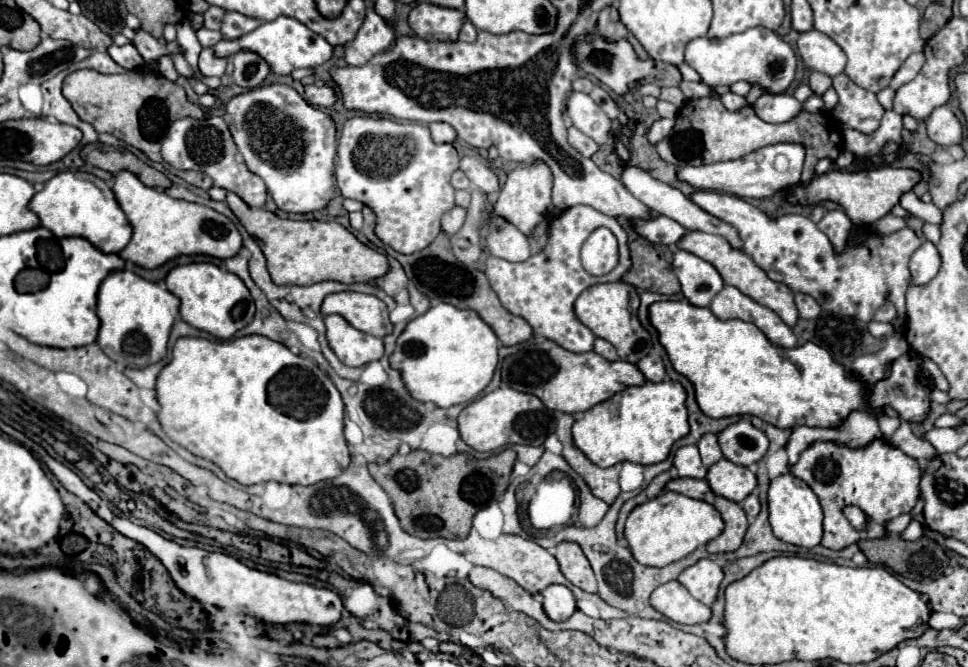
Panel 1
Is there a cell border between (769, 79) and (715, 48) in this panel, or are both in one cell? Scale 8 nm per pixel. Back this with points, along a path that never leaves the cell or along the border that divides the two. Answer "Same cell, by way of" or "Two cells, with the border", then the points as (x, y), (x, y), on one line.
Same cell, by way of (743, 66)

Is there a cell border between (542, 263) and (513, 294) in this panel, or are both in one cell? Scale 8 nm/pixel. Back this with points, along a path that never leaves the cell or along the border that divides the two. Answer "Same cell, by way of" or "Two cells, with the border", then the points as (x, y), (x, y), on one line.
Same cell, by way of (528, 281)

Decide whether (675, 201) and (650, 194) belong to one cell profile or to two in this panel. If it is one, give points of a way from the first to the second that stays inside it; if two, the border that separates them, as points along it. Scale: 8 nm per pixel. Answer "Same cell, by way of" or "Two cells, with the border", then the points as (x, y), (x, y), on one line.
Same cell, by way of (662, 199)

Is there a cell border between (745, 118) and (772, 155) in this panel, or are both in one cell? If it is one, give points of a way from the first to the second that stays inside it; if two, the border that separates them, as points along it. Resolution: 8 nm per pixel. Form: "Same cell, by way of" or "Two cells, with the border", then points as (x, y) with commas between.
Two cells, with the border (711, 164), (735, 161), (745, 157), (748, 153), (752, 153), (752, 151), (757, 151), (762, 147), (776, 143), (797, 143), (805, 149), (801, 182)

